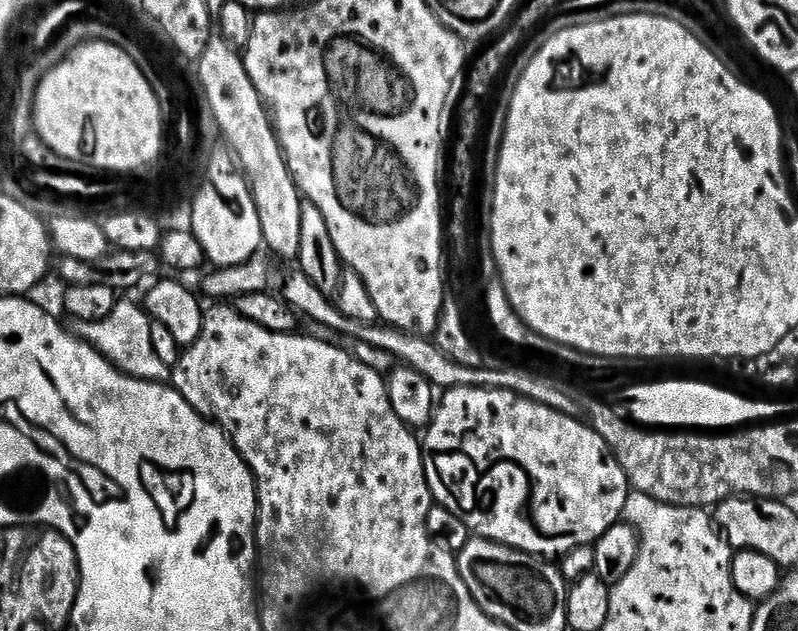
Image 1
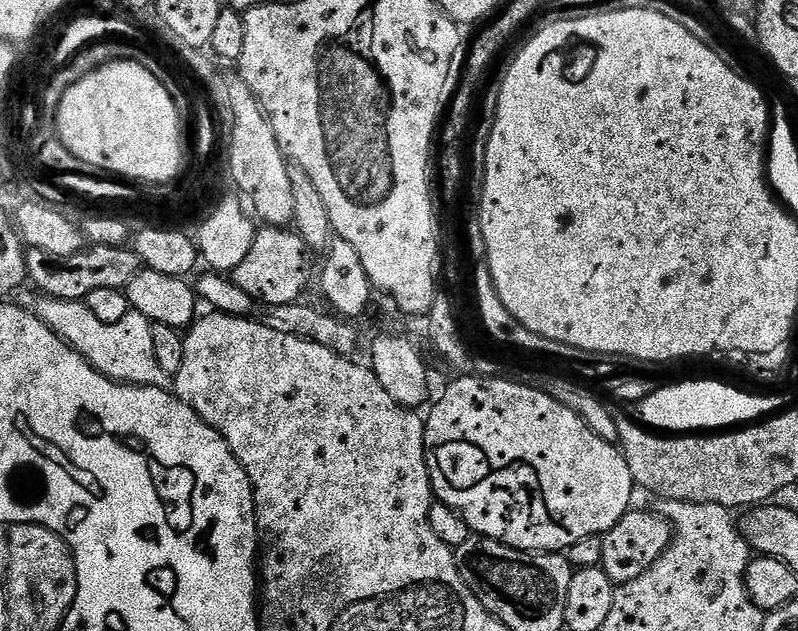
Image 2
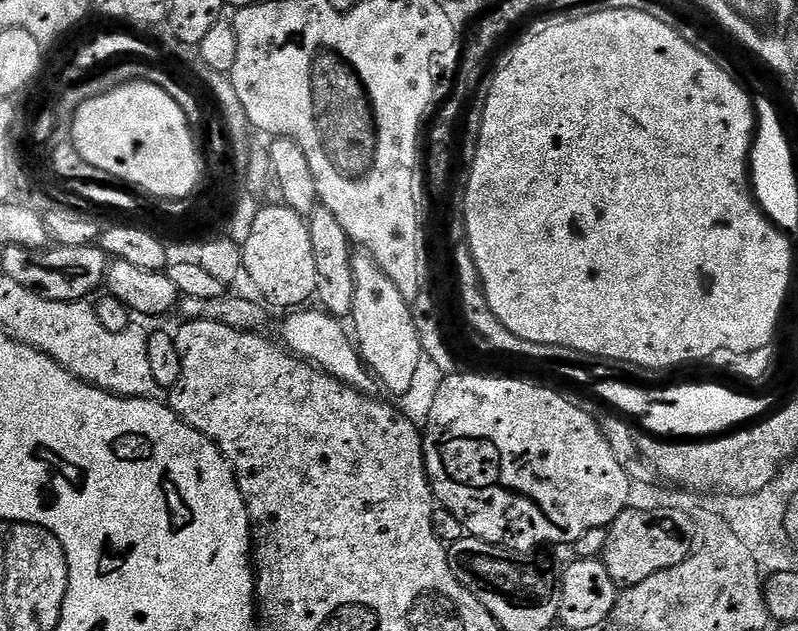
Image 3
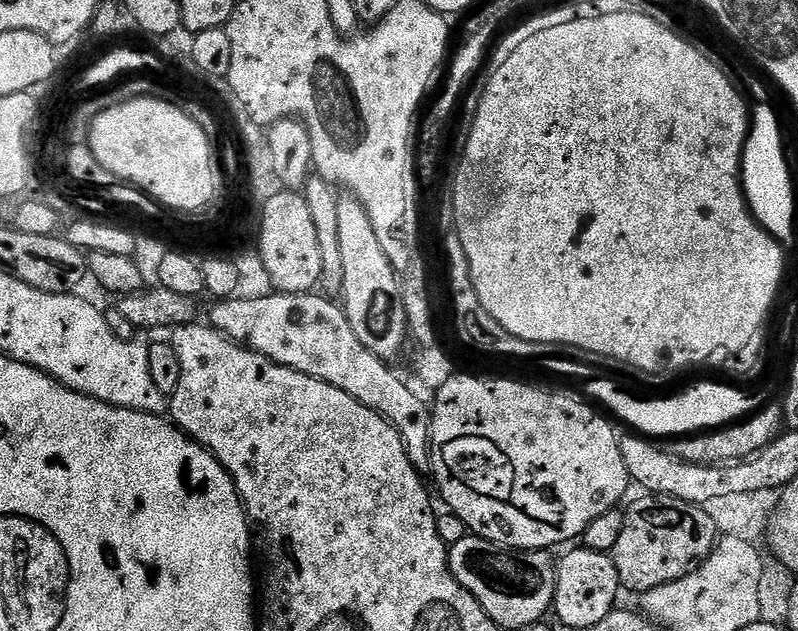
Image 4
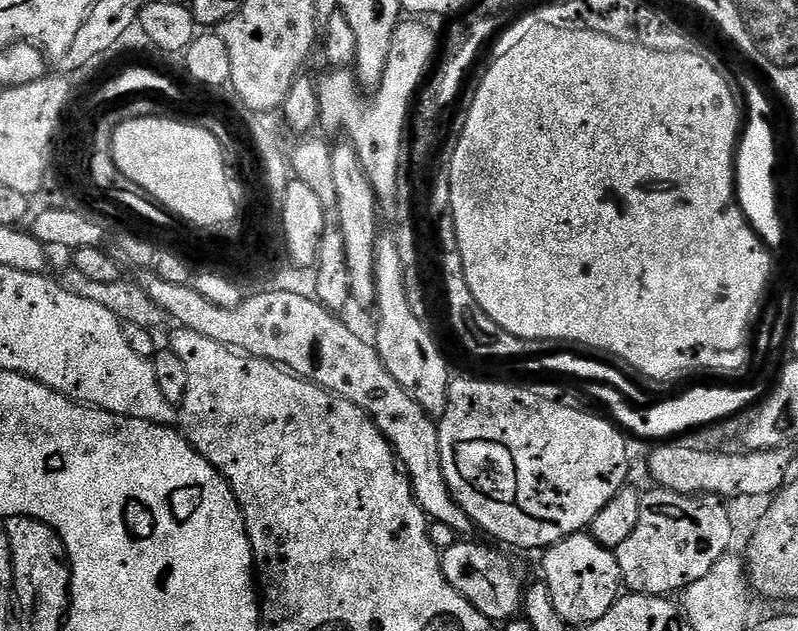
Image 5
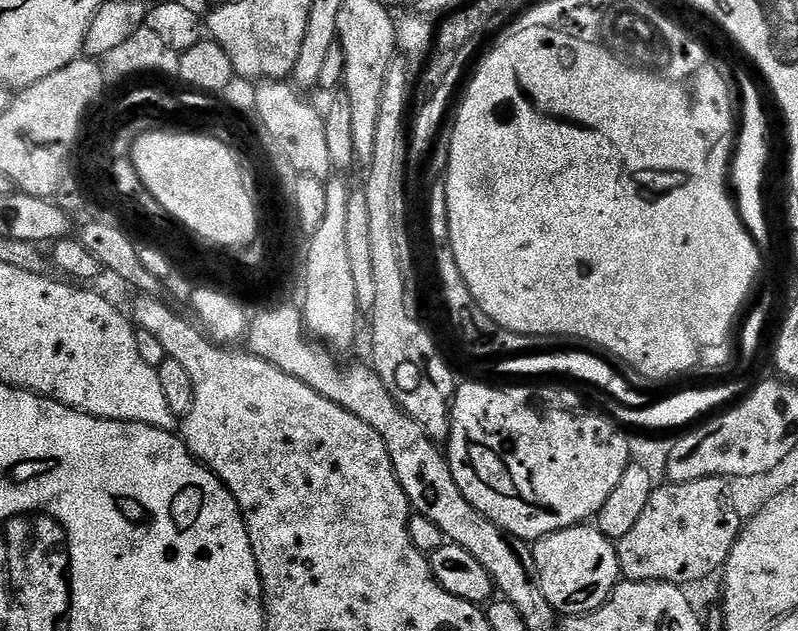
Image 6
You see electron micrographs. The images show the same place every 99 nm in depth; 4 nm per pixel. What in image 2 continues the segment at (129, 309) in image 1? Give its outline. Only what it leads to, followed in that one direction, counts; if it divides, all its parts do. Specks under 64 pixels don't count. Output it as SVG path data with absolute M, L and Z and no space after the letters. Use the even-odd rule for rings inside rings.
M40 298L34 306L35 316L41 320L50 330L62 337L75 352L88 363L91 368L98 370L103 376L109 376L120 384L138 384L142 388L168 388L170 378L162 366L158 366L158 358L154 358L154 334L152 333L152 321L146 319L142 314L128 311L122 322L107 324L101 322L88 308L87 303L79 300L50 300Z

